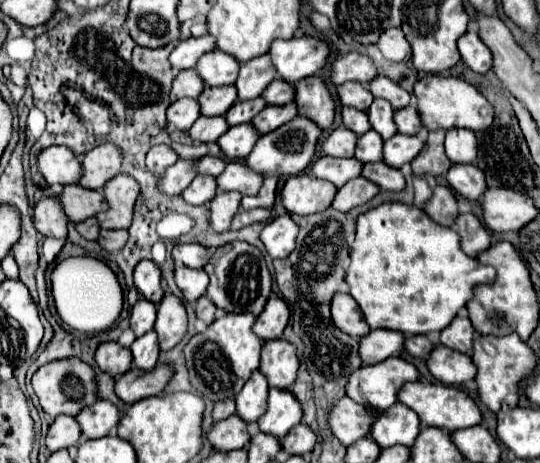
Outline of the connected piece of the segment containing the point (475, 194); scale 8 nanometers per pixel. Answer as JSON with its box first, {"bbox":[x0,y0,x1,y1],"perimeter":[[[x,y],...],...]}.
{"bbox":[446,165,486,201],"perimeter":[[[452,165],[446,173],[448,185],[462,197],[476,201],[486,191],[486,177],[476,165]]]}

